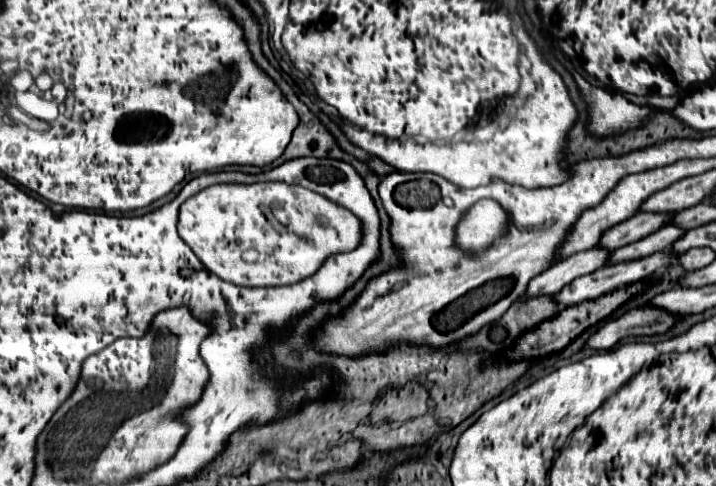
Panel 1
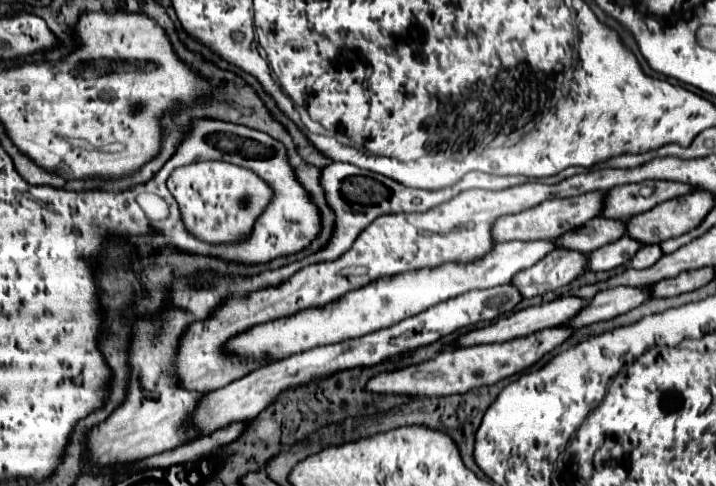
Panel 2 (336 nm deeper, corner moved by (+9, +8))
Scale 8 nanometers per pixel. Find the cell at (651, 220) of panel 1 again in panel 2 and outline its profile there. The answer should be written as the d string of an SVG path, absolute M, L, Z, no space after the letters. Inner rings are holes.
M554 240L502 242L494 246L494 250L488 256L474 262L472 266L446 264L446 266L438 266L438 270L414 270L410 274L398 274L398 278L382 278L382 282L372 282L370 286L364 286L362 290L354 290L346 294L346 298L340 298L338 302L332 302L330 306L302 310L302 314L294 314L278 322L266 322L262 326L254 326L254 330L248 330L246 334L238 334L234 342L228 342L228 350L234 350L236 354L250 354L250 358L270 356L274 360L278 358L282 360L282 358L288 358L292 354L298 354L298 352L304 352L316 346L334 344L334 342L342 342L348 338L358 338L362 334L392 326L394 322L400 322L402 318L420 314L422 310L428 310L436 302L444 302L468 290L494 288L498 284L506 284L518 272L540 262L554 248L556 248Z

